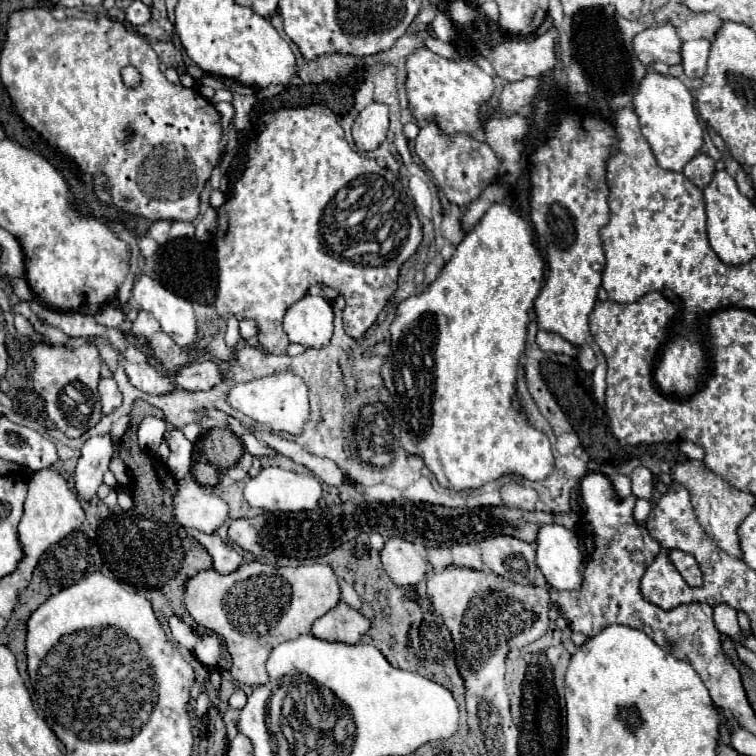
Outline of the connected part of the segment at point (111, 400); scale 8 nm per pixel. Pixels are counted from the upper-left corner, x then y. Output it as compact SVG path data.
M112 377L101 378L98 391L101 394L103 414L111 414L115 408L119 408L119 388Z

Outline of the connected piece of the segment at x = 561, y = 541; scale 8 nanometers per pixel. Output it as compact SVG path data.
M543 524L537 534L537 566L553 590L573 590L581 584L585 554L573 530L561 524Z

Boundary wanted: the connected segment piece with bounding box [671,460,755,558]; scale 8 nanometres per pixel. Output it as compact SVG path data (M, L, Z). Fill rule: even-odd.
M685 460L685 462L675 464L671 468L671 478L689 490L695 516L697 516L699 524L703 526L703 530L707 532L707 536L713 538L715 544L721 550L725 550L727 554L741 558L737 528L743 522L743 518L751 512L751 508L755 504L755 496L747 494L743 490L735 490L735 486L731 486L725 478L719 478L713 470L707 470L707 466L699 460Z

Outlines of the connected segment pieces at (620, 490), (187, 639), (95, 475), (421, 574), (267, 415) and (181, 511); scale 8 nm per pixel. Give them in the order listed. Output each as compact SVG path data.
M613 474L611 476L611 482L615 486L615 492L619 498L625 498L631 494L631 478L629 476L623 476L623 474Z
M173 614L173 616L169 616L167 624L169 624L169 628L171 628L173 640L175 640L175 642L179 642L183 648L193 650L193 646L195 646L195 642L197 642L199 634L197 634L189 624L185 624L179 616L175 616L175 614Z
M111 434L89 438L81 448L81 456L75 468L75 490L83 500L91 500L97 494L97 488L103 482L103 474L109 470L109 462L115 456L115 450L117 442Z
M389 538L381 550L381 564L389 578L401 586L415 586L425 578L427 562L415 546L403 538Z
M279 372L263 378L255 378L251 382L235 384L227 392L227 402L233 410L257 420L259 424L267 424L273 430L299 434L303 430L305 420L309 418L309 400L307 400L307 386L305 382L291 374L291 372Z
M195 478L179 480L177 488L173 508L175 518L183 528L197 528L205 534L213 534L227 522L227 502L215 496L209 488L201 486Z

